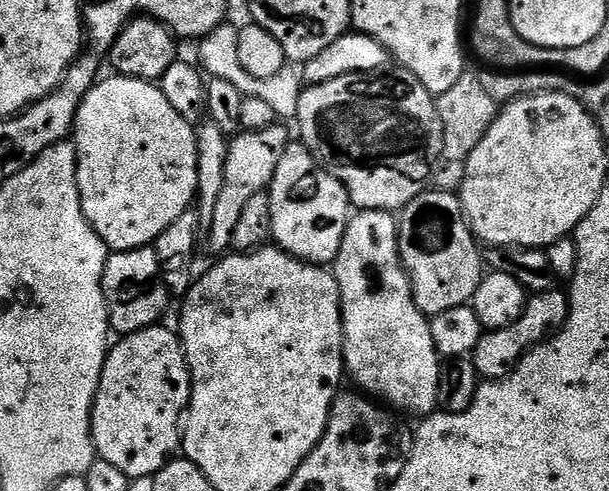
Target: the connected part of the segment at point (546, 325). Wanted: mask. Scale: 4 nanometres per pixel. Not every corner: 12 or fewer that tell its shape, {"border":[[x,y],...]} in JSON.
{"border":[[532,295],[515,324],[485,330],[471,355],[498,382],[565,327],[569,295]]}

